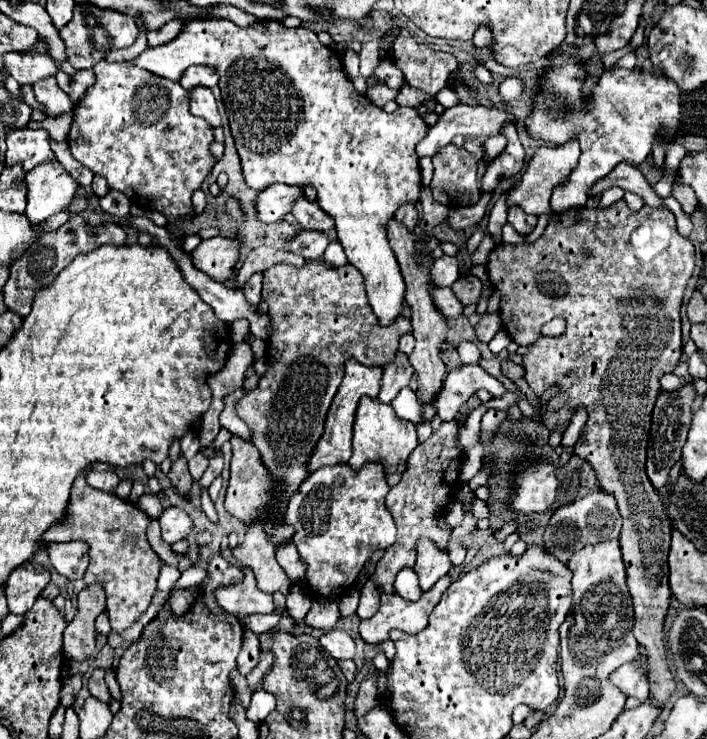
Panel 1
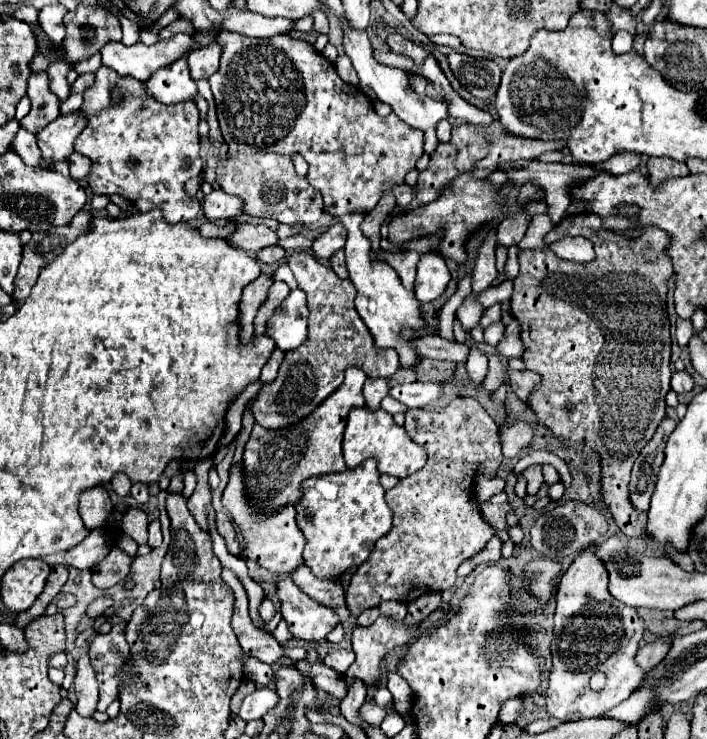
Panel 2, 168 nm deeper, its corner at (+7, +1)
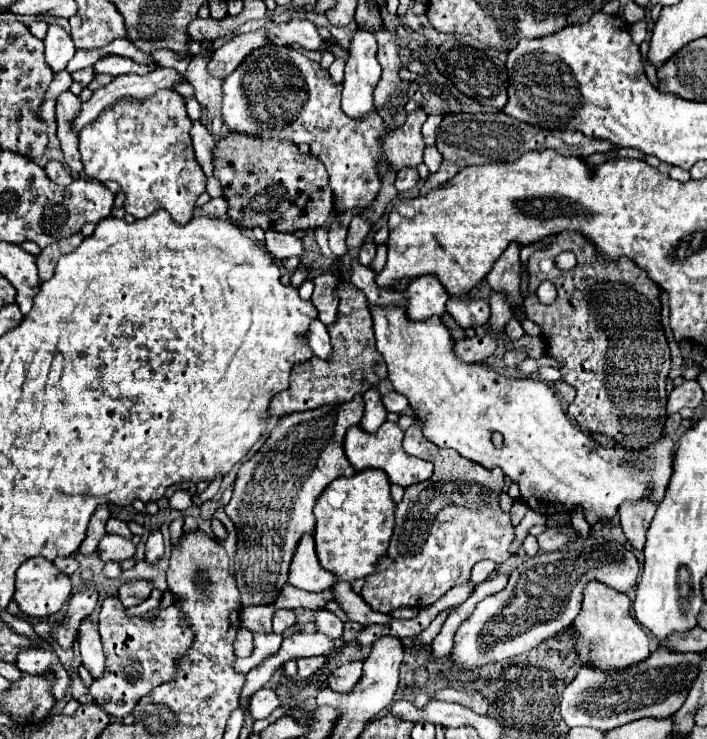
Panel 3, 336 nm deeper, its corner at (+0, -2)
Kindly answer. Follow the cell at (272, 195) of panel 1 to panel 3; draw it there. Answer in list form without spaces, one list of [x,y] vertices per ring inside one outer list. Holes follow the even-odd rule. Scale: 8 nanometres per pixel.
[[[211,198],[205,206],[203,206],[203,212],[207,216],[213,216],[213,218],[223,218],[227,216],[227,204],[223,202],[223,198]]]

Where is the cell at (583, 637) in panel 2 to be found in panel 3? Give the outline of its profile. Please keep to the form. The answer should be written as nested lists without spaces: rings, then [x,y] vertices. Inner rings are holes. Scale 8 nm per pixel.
[[[589,582],[583,590],[581,612],[573,620],[573,636],[575,636],[575,652],[577,662],[581,666],[593,666],[605,674],[623,672],[629,666],[635,666],[651,656],[649,638],[643,626],[631,614],[631,600],[627,594],[619,594],[617,590],[605,586],[603,582]]]

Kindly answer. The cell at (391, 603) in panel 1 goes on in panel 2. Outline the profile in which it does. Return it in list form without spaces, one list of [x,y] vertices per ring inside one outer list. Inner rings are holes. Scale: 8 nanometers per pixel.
[[[380,617],[380,619],[376,619],[376,623],[370,625],[370,627],[356,627],[354,633],[352,633],[352,649],[354,649],[354,653],[356,653],[356,661],[354,661],[354,665],[348,669],[348,673],[344,675],[346,687],[350,687],[350,685],[354,683],[354,679],[360,679],[366,687],[378,685],[378,681],[380,681],[380,677],[382,677],[380,663],[382,663],[384,655],[388,655],[394,647],[408,643],[408,641],[416,635],[416,631],[418,631],[416,625],[408,627],[404,621],[394,621],[394,619],[390,619],[390,617]]]

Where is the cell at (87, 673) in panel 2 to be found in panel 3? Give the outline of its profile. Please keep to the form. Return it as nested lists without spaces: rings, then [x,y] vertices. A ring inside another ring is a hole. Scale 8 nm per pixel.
[[[83,620],[79,626],[79,648],[81,648],[83,666],[89,670],[93,680],[101,678],[105,666],[105,654],[101,648],[97,624],[93,624],[91,620]]]

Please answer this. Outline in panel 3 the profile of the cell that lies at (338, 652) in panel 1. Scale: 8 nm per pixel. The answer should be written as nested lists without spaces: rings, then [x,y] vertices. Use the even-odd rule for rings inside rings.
[[[359,660],[347,662],[333,670],[333,674],[329,678],[329,686],[337,692],[351,690],[351,686],[355,686],[355,682],[359,682],[359,674],[361,674],[361,662]]]

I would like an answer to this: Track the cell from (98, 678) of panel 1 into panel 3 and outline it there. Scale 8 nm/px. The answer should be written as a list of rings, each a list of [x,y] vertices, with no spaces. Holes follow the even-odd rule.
[[[109,596],[99,612],[99,634],[101,634],[101,642],[103,642],[103,650],[105,650],[105,672],[103,678],[99,678],[97,682],[93,682],[89,686],[91,696],[95,698],[97,706],[101,706],[107,714],[115,716],[115,718],[123,718],[127,716],[133,706],[147,696],[155,686],[167,682],[173,678],[173,660],[183,656],[187,652],[187,648],[193,642],[193,634],[187,626],[187,622],[183,620],[183,614],[179,610],[175,610],[175,606],[169,606],[167,610],[163,610],[155,620],[143,620],[141,616],[129,618],[125,616],[125,608],[123,604],[117,600],[117,596]]]

